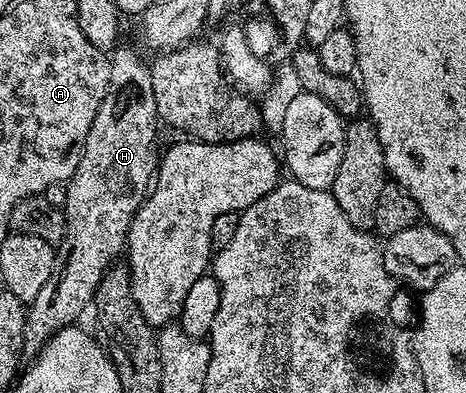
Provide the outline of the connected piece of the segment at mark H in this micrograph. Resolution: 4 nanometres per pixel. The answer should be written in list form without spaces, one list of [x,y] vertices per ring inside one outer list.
[[[117,46],[110,55],[110,85],[106,89],[106,97],[102,97],[102,105],[98,105],[98,117],[94,117],[94,125],[90,125],[90,133],[86,133],[78,169],[63,188],[64,240],[56,247],[54,269],[50,269],[50,277],[46,285],[42,285],[38,297],[34,297],[34,301],[26,307],[25,356],[34,357],[47,345],[54,333],[73,326],[79,320],[76,318],[83,313],[84,306],[87,303],[89,306],[95,300],[96,290],[105,271],[119,260],[116,259],[119,255],[121,258],[128,241],[132,218],[148,196],[158,170],[156,126],[161,126],[161,123],[158,105],[154,105],[154,85],[149,64],[140,60],[140,55],[134,48]]]

